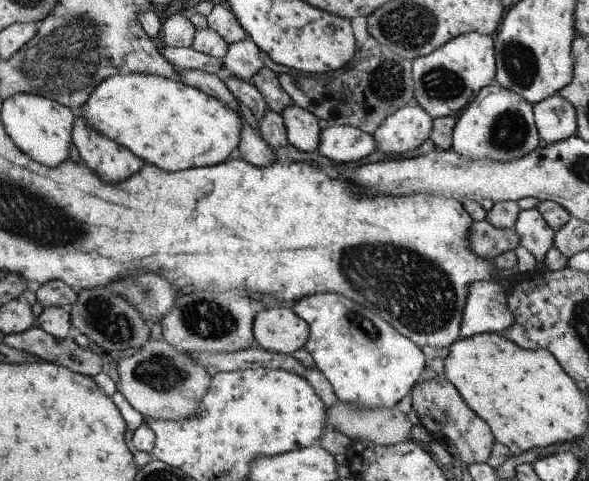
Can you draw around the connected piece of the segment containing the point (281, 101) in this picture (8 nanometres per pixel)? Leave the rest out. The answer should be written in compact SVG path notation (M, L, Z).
M263 67L250 80L259 89L259 92L266 100L269 109L278 112L282 116L282 110L292 105L292 98L289 93L281 86L277 74Z

